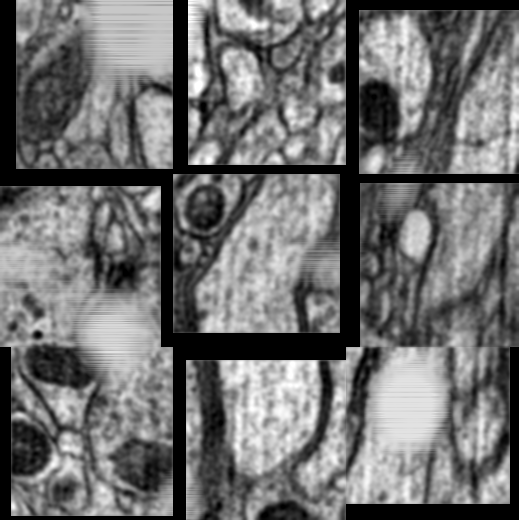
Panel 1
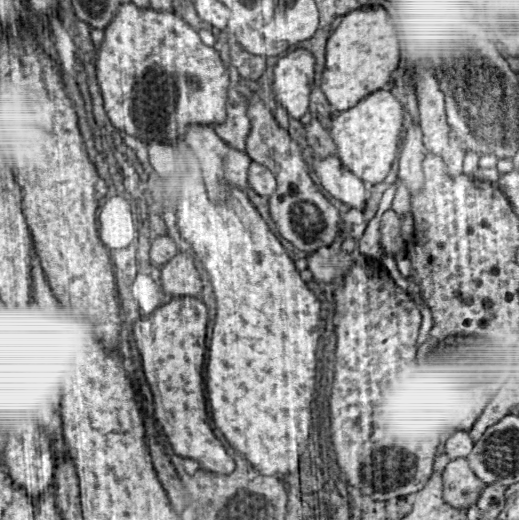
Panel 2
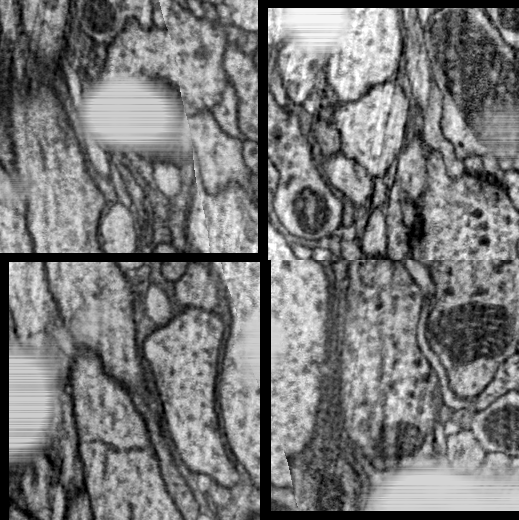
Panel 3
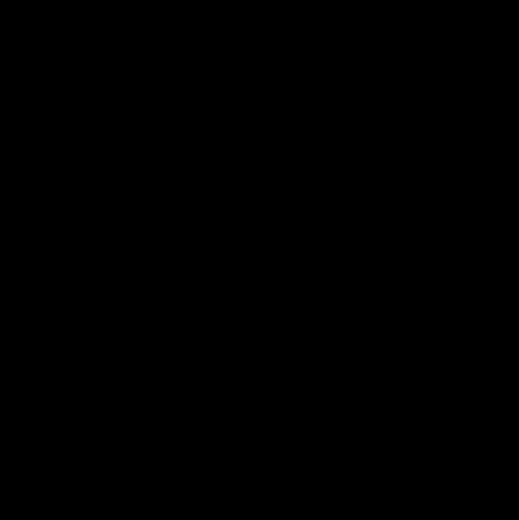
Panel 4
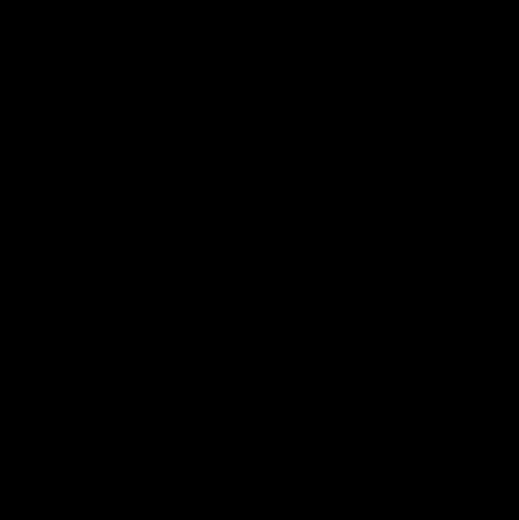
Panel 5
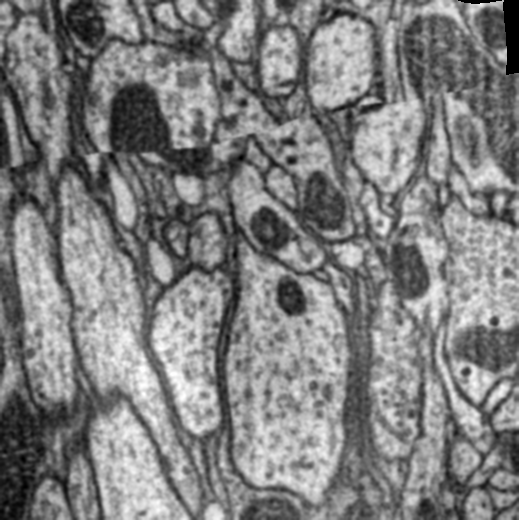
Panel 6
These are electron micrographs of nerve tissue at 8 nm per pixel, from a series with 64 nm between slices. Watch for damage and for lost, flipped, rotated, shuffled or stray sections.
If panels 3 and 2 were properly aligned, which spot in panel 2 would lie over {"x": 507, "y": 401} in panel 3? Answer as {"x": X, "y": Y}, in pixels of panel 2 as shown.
{"x": 501, "y": 428}

